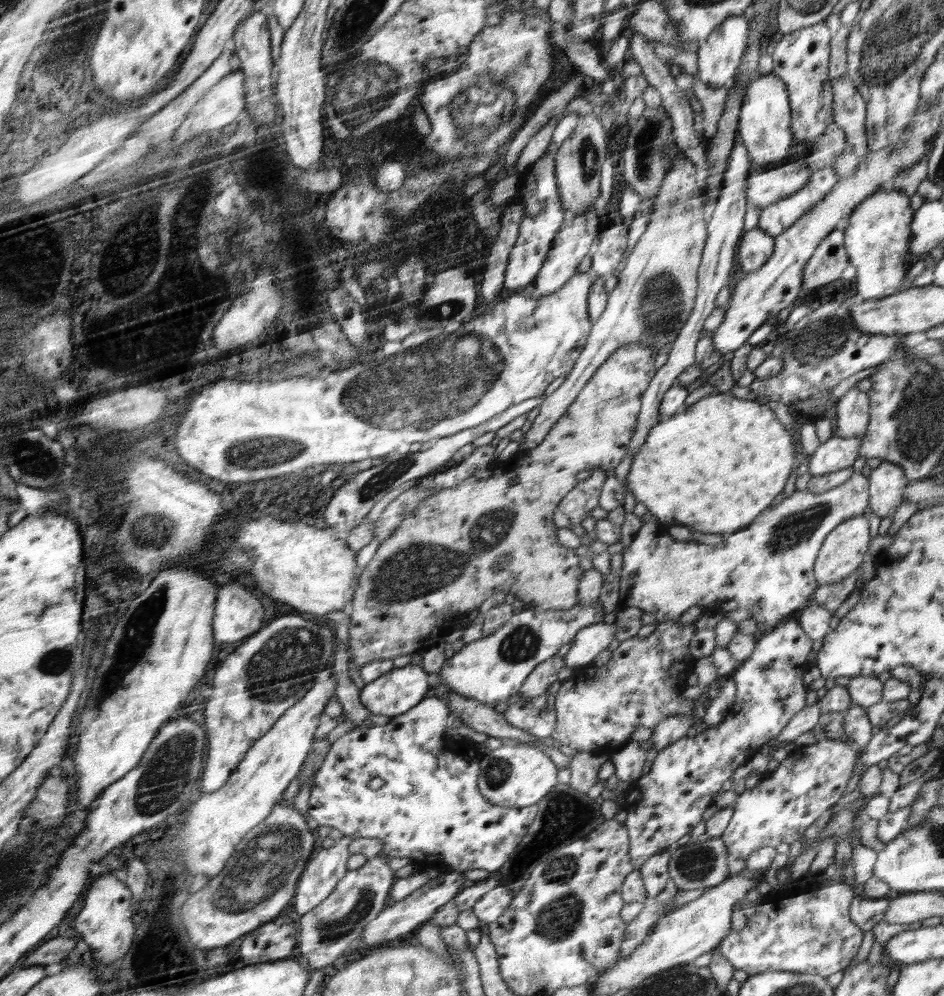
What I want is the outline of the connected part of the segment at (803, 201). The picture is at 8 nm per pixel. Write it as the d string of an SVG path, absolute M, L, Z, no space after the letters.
M830 164L815 170L804 189L763 208L757 227L766 230L773 237L792 227L800 218L814 210L826 196L839 186L840 179Z

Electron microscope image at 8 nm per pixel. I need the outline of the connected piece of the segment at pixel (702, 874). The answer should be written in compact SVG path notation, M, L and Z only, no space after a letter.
M706 833L690 837L688 842L677 848L671 847L671 860L669 864L671 887L681 890L700 890L707 886L715 887L729 877L728 849L721 837L712 838Z

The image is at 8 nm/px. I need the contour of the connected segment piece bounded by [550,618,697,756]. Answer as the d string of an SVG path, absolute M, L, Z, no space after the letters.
M678 618L658 623L645 639L636 636L621 642L608 664L596 669L592 678L572 676L564 680L555 696L557 719L550 738L577 752L612 756L632 740L630 736L639 726L652 730L669 716L691 716L694 701L682 699L686 678L666 676L692 672L694 662L678 660L692 660L688 644L697 631L695 622L683 624Z

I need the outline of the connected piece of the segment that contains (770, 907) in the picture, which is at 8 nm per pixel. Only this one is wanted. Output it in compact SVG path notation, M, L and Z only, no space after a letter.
M828 884L817 891L793 894L792 896L776 896L770 894L763 905L758 906L760 912L748 919L748 923L740 933L729 932L723 942L715 948L735 969L746 971L749 976L759 975L766 971L810 972L824 976L836 974L844 970L850 960L856 956L864 932L851 920L851 902L857 897L856 886L844 884Z

